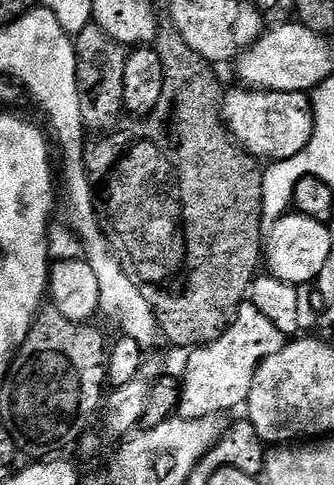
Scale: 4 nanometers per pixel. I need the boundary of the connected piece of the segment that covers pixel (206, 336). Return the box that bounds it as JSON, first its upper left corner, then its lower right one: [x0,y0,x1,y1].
[86,18,264,350]

